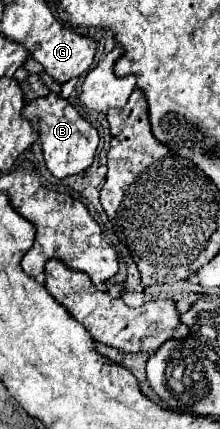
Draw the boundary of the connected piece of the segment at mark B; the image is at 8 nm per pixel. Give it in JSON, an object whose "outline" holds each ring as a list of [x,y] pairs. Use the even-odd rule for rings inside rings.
{"outline":[[[56,94],[36,98],[34,102],[24,106],[22,116],[28,122],[32,122],[34,130],[40,134],[46,168],[50,170],[50,174],[54,178],[62,180],[62,178],[80,174],[92,164],[96,148],[98,148],[98,132],[76,112],[76,108],[68,100],[64,100]]]}

